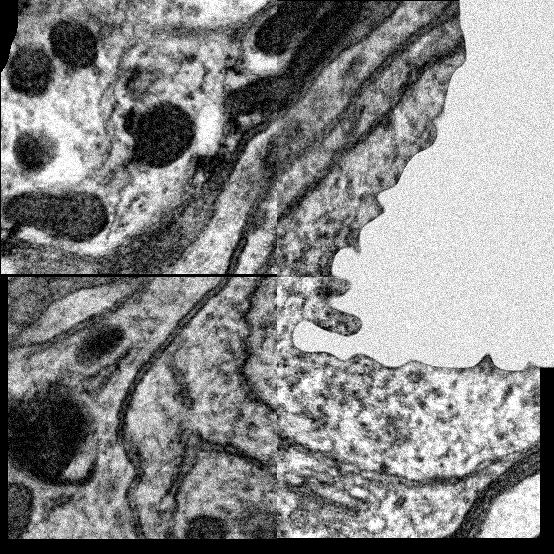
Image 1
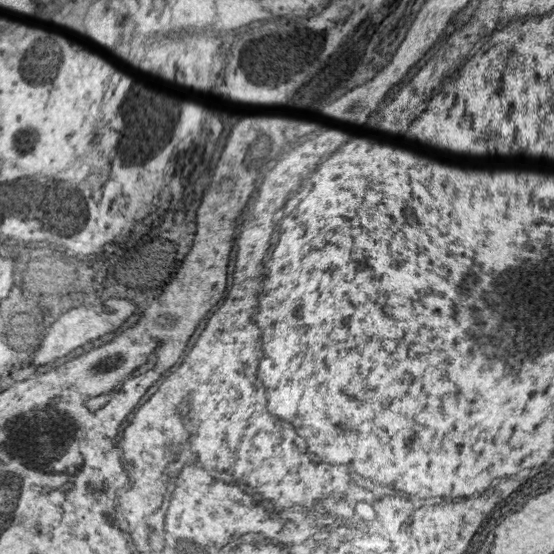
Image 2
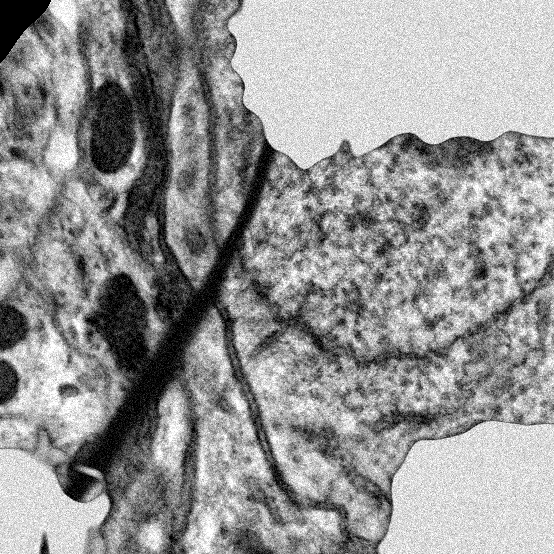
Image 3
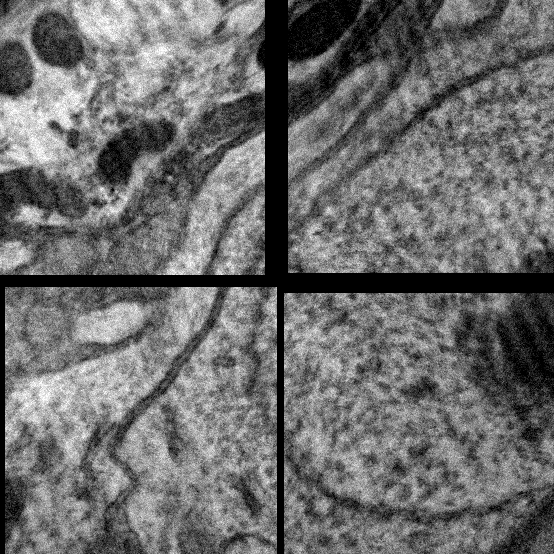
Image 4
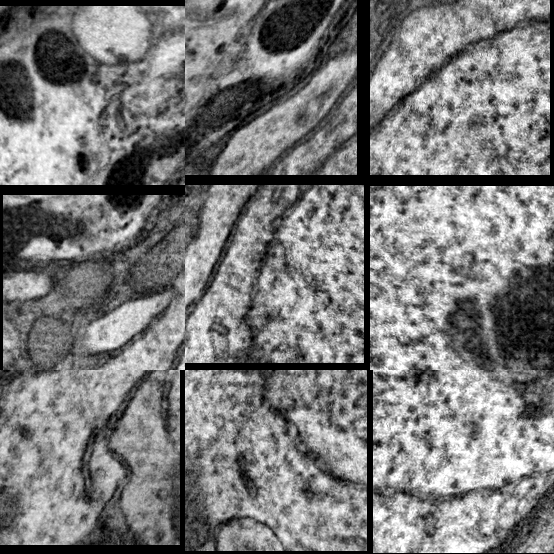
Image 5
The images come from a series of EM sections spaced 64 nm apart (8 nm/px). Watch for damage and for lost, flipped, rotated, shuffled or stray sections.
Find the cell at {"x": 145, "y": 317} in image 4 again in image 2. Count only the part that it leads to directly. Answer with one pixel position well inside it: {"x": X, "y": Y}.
{"x": 84, "y": 325}

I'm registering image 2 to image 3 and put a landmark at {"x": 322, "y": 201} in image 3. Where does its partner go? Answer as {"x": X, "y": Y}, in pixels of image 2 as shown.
{"x": 379, "y": 259}

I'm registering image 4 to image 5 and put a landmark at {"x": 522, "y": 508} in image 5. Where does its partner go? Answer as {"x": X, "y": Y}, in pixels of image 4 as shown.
{"x": 520, "y": 526}

